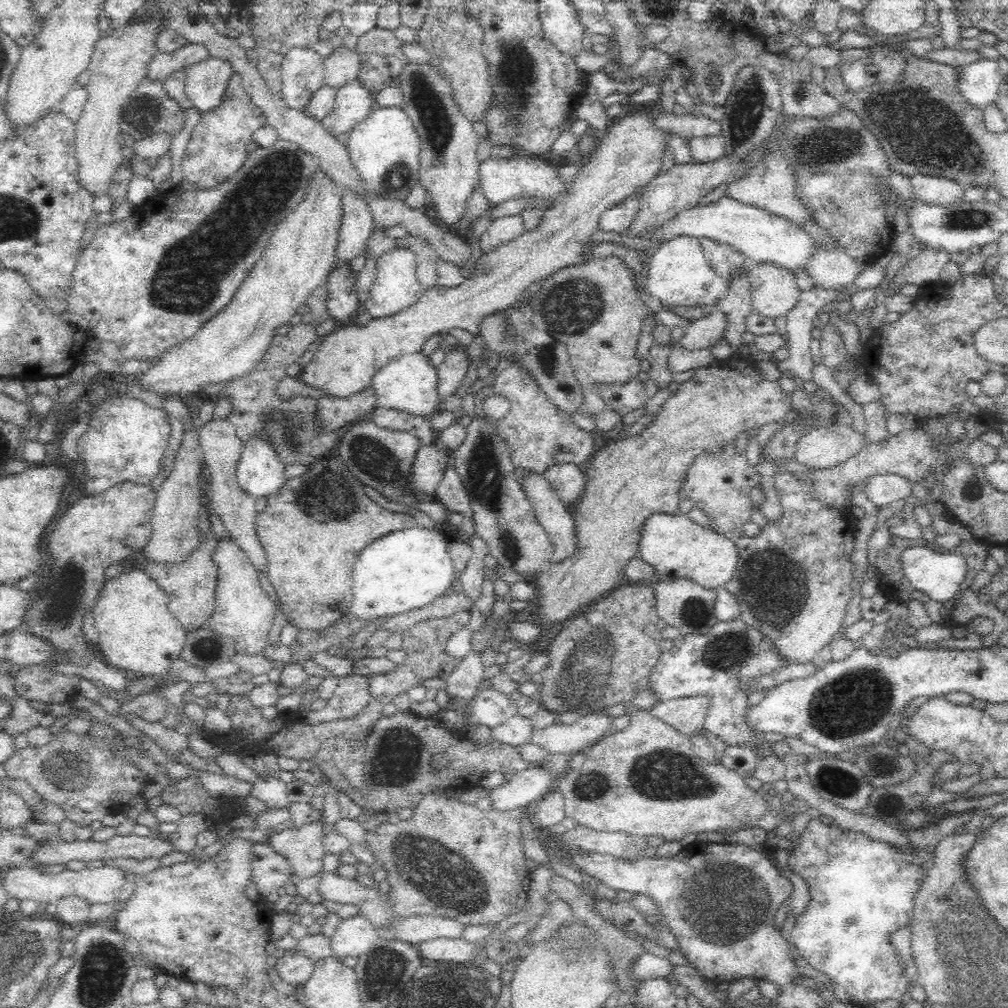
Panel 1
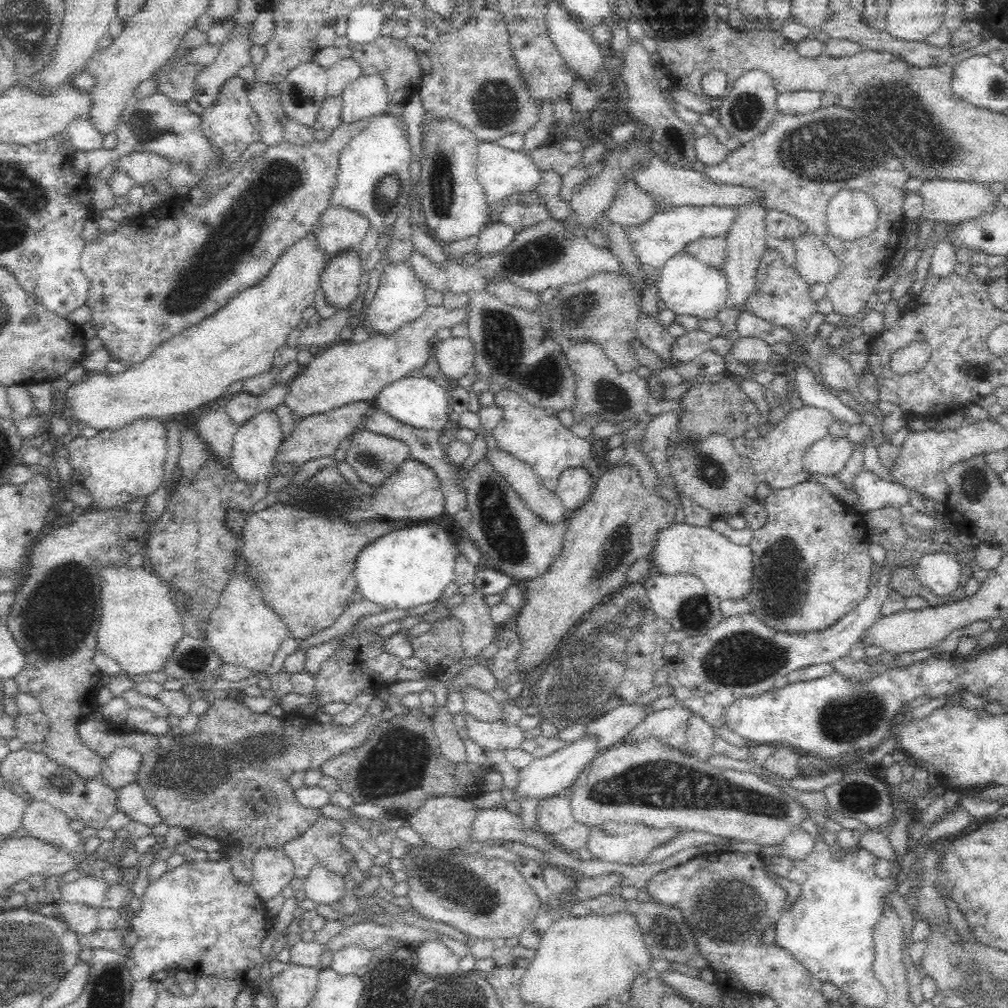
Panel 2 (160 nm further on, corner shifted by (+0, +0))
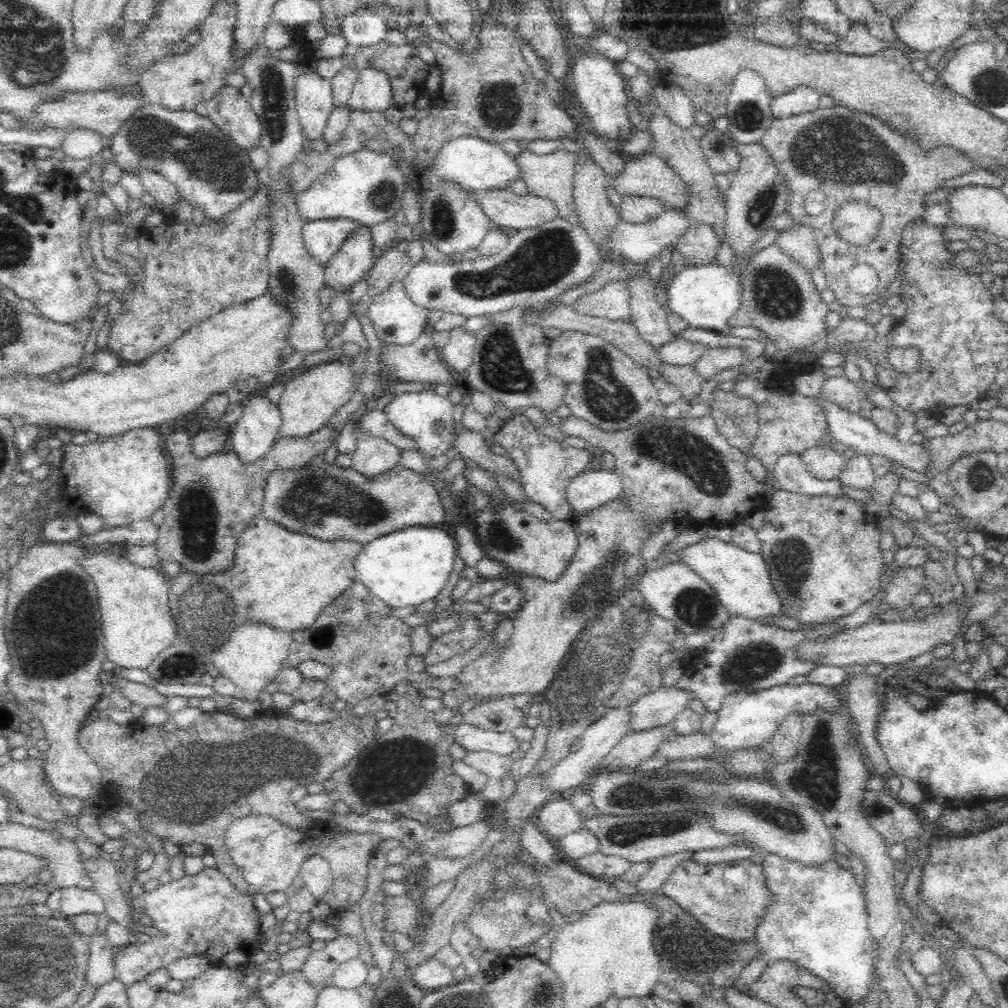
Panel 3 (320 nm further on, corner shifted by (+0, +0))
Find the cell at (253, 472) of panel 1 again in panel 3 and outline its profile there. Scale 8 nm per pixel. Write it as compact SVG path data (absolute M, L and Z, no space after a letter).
M262 389L255 390L245 402L243 416L228 435L229 449L242 465L260 460L274 446L282 424L278 406L270 402Z

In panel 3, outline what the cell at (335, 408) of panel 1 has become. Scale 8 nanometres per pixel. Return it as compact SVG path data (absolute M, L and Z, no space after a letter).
M330 422L315 429L314 432L301 437L279 437L274 446L260 460L253 464L242 465L238 457L229 448L225 452L196 459L191 451L191 437L186 431L173 432L166 438L166 450L171 460L172 485L168 496L162 504L164 520L160 524L158 538L154 543L158 558L178 562L181 572L190 575L209 576L222 574L234 564L237 538L254 520L262 515L264 488L269 477L274 473L290 471L312 463L316 456L325 453L334 438L339 436L337 428Z

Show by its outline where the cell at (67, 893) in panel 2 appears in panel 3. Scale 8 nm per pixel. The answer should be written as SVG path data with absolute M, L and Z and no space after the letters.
M66 888L60 900L58 915L66 920L80 913L100 915L105 910L103 899L91 888Z

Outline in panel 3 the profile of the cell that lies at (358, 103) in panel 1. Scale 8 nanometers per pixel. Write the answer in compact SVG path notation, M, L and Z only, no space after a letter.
M377 68L358 71L347 105L351 111L362 112L384 112L386 108L390 108L394 104L388 75Z

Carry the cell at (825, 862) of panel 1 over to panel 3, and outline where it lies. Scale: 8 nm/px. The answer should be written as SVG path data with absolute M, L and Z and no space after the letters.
M763 854L762 864L766 884L773 893L773 903L766 908L762 922L756 928L754 940L760 951L766 954L768 964L775 961L792 961L822 980L829 989L850 1004L864 1004L870 998L870 986L874 971L872 959L873 943L867 928L865 892L860 888L856 876L843 859L824 861L822 864L799 864L776 854Z

